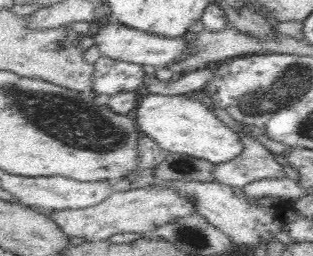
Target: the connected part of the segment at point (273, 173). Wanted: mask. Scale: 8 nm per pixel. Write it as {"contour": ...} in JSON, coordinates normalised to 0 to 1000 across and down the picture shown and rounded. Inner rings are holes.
{"contour":[[[658,395],[684,449],[716,488],[735,496],[767,527],[783,590],[741,629],[722,637],[687,637],[684,695],[693,711],[738,727],[780,734],[812,707],[837,699],[914,695],[904,648],[875,621],[872,602],[847,582],[818,535],[792,535],[773,516],[773,484],[741,465],[722,426],[703,426],[684,406]]]}

